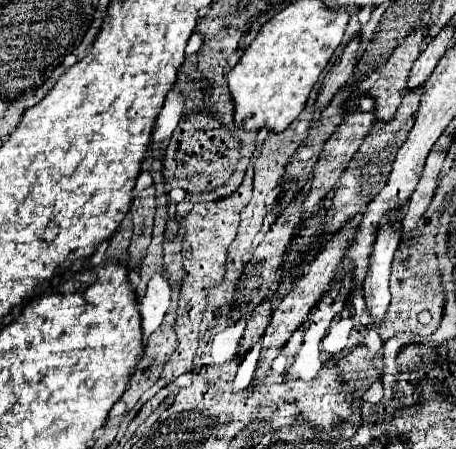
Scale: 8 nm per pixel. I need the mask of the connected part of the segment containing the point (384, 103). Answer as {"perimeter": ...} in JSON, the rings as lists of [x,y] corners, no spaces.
{"perimeter":[[[420,27],[412,31],[400,45],[394,49],[386,65],[382,67],[378,81],[374,87],[368,91],[370,97],[376,101],[376,119],[378,121],[390,121],[394,117],[400,101],[402,101],[402,91],[406,89],[406,77],[412,69],[412,63],[416,57],[426,49],[426,29]]]}

